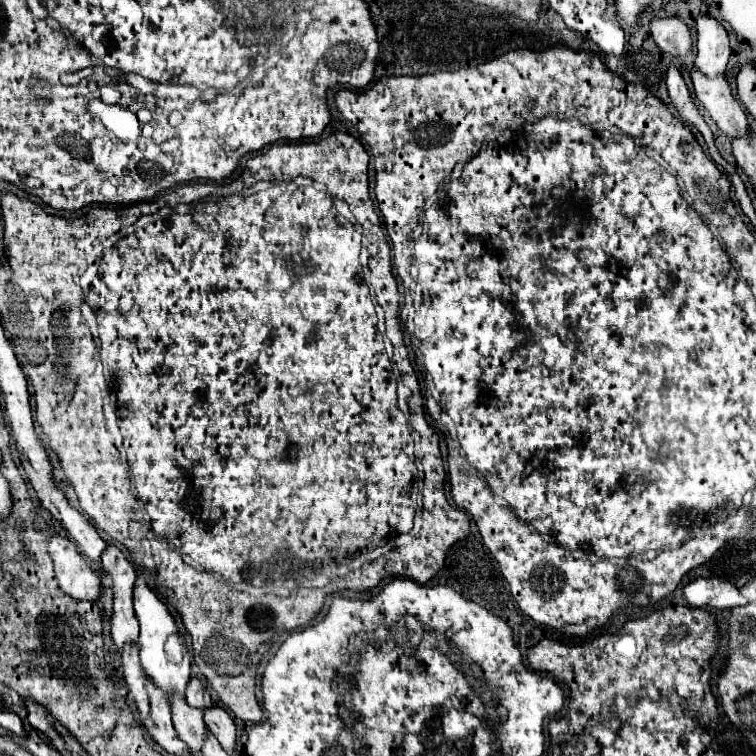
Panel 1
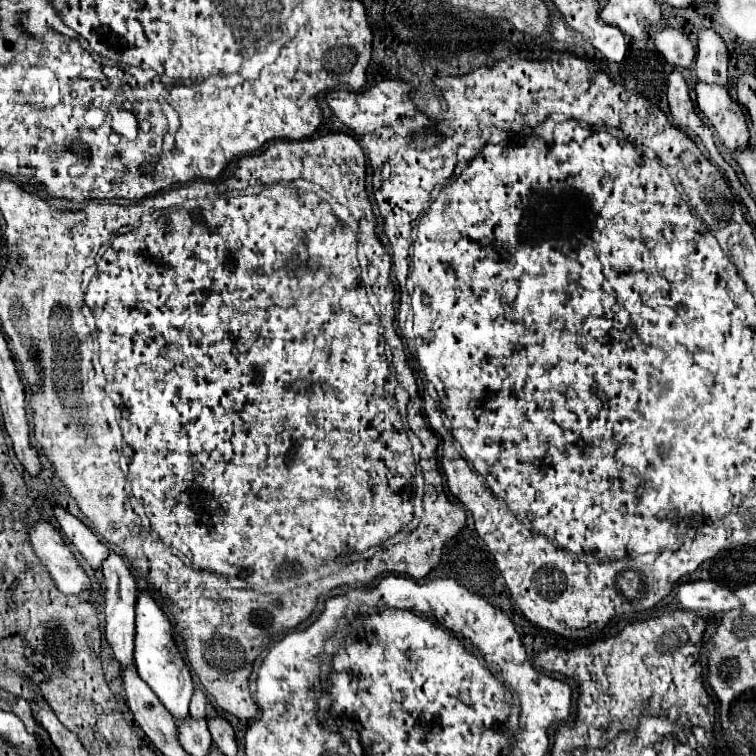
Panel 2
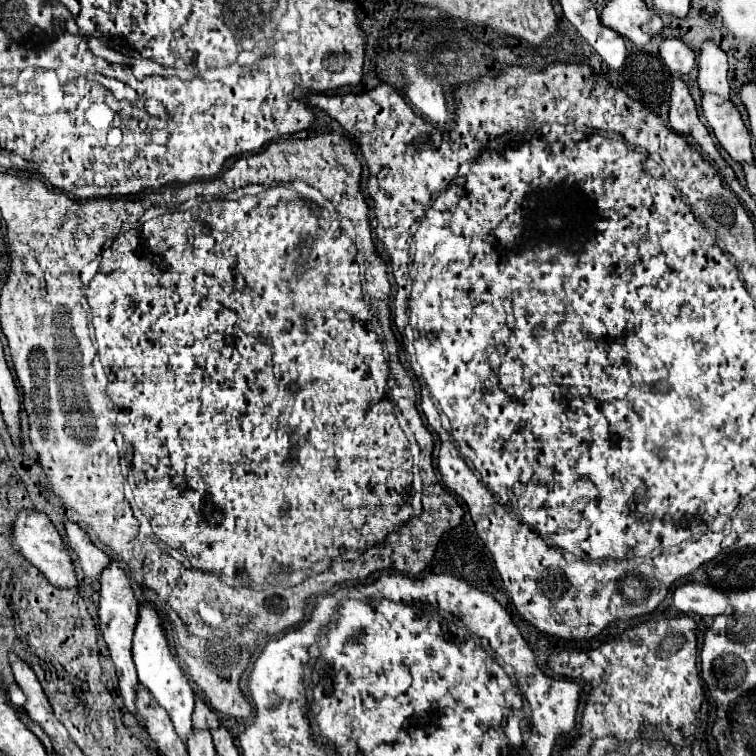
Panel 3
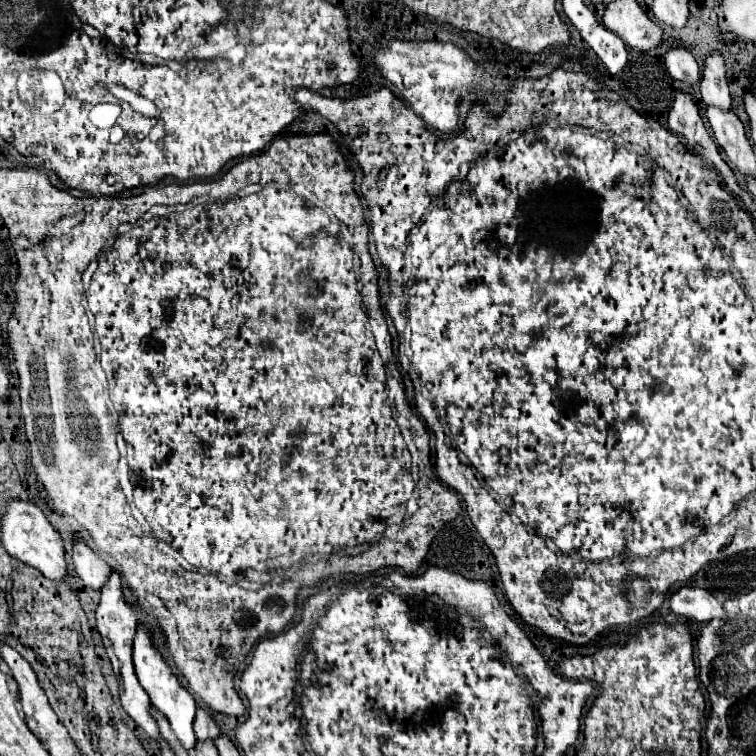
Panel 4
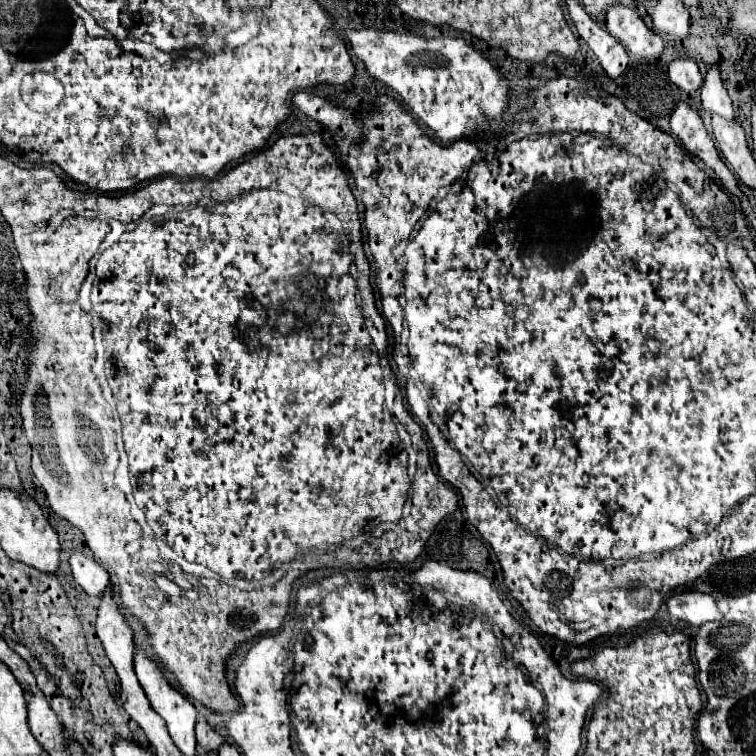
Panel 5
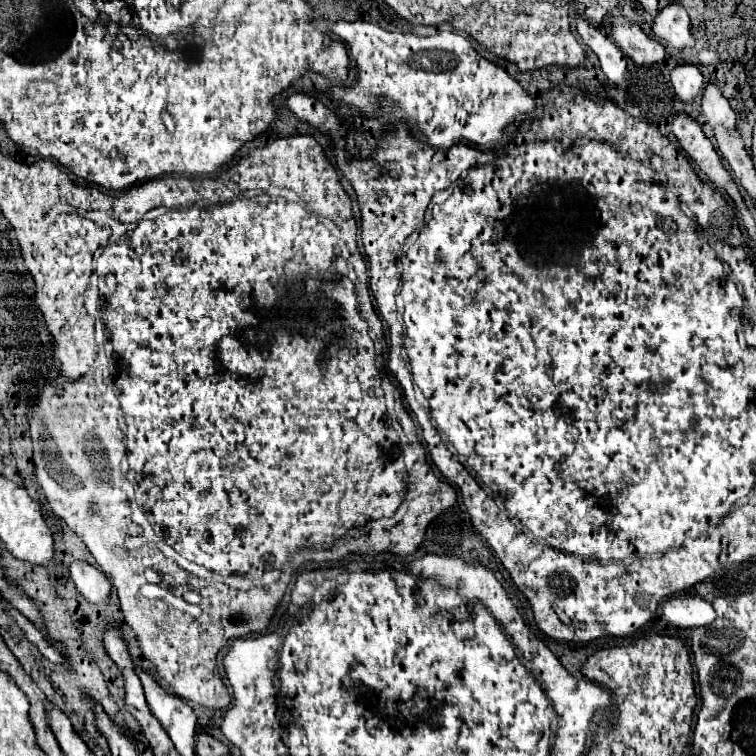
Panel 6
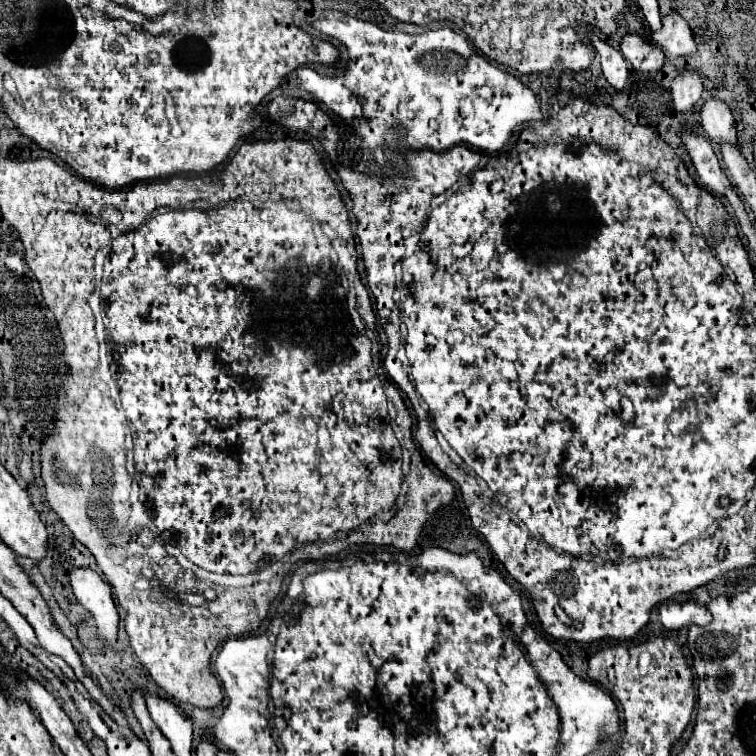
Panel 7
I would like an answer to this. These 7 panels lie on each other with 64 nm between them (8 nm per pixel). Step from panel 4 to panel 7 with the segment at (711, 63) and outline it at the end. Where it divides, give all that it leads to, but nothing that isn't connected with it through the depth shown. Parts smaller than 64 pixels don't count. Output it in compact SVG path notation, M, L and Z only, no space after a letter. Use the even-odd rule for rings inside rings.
M716 96L706 98L700 116L702 116L702 126L704 126L704 130L712 142L736 144L734 116L732 116L732 112L724 100L720 100Z

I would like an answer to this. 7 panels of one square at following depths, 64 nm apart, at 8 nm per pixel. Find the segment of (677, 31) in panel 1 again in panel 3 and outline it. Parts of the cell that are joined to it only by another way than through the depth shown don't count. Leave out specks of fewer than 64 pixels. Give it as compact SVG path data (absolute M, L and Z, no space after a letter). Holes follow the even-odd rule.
M664 38L660 44L660 56L674 76L688 76L696 66L696 56L692 48L680 38Z

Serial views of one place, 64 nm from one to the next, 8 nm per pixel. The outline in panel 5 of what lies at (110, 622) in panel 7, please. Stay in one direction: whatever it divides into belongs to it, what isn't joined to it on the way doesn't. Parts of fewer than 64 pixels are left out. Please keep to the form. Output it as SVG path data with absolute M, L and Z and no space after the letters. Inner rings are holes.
M82 552L72 554L70 558L74 580L82 586L86 594L100 596L104 588L110 584L110 574L104 566L100 566L92 556L86 556Z

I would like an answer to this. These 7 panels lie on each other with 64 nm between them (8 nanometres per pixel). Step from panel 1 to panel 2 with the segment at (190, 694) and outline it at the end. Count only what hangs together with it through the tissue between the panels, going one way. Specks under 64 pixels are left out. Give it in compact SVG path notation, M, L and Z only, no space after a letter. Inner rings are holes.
M194 688L192 700L190 700L190 716L206 718L206 716L214 716L214 714L218 714L218 710L208 702L206 694L200 688Z

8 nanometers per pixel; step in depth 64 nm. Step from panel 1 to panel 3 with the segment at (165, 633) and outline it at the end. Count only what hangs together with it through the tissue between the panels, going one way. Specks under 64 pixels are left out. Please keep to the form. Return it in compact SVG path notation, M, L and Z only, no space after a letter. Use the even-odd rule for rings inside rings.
M142 604L140 614L138 614L138 624L134 632L134 662L138 668L138 680L152 692L152 696L158 700L158 704L168 712L170 720L174 722L176 732L180 738L186 738L192 732L192 710L194 710L194 690L190 686L190 680L186 672L180 668L176 656L170 652L170 646L166 642L164 634L164 624L158 612L154 610L152 604Z

